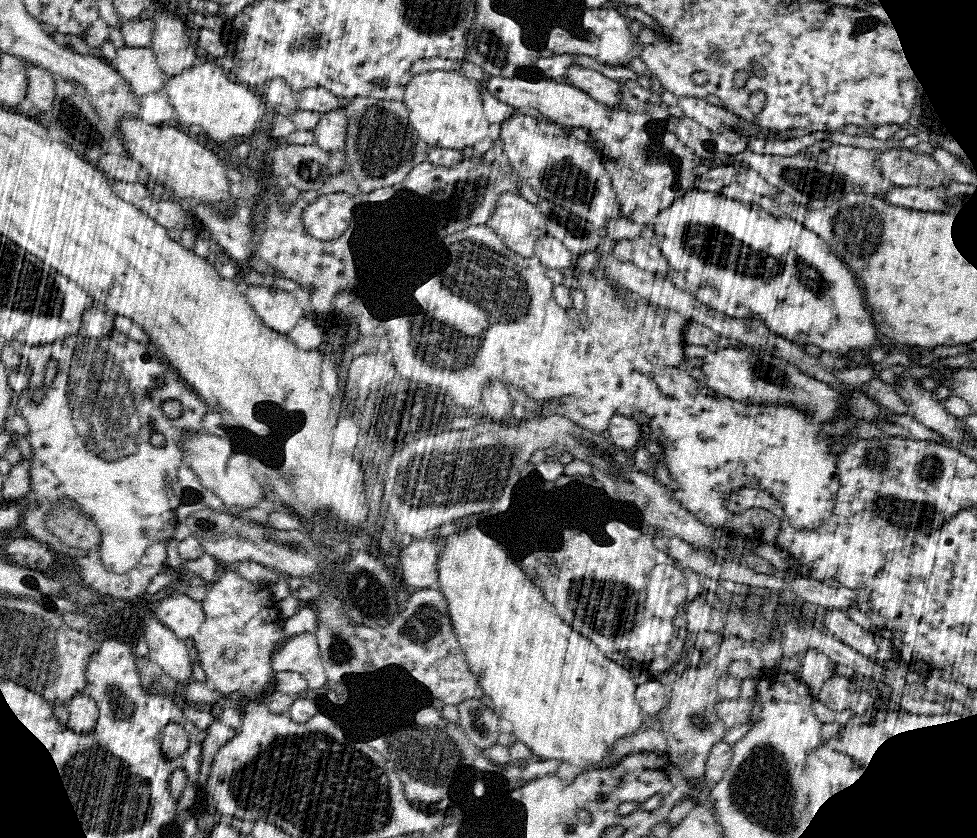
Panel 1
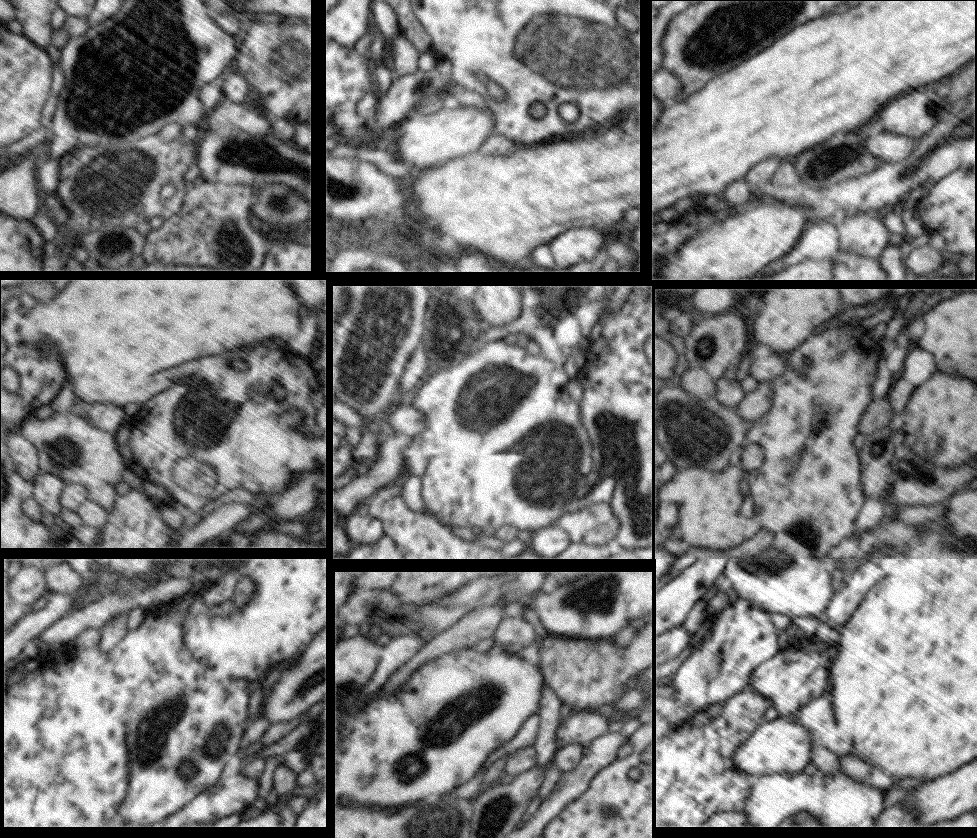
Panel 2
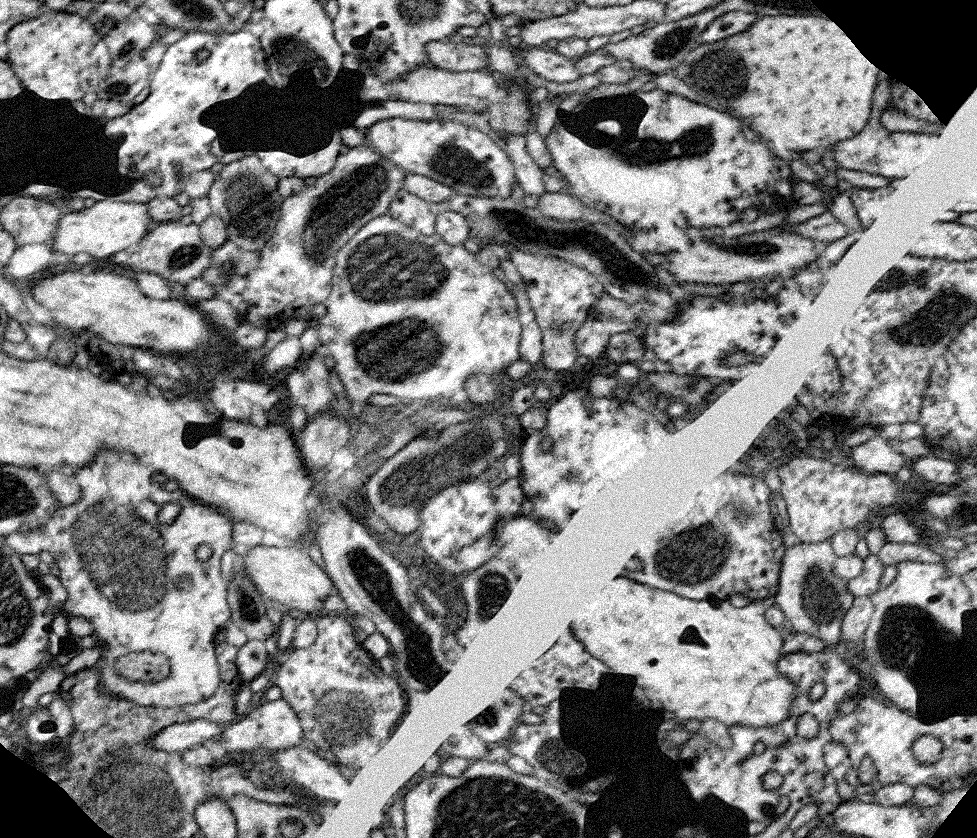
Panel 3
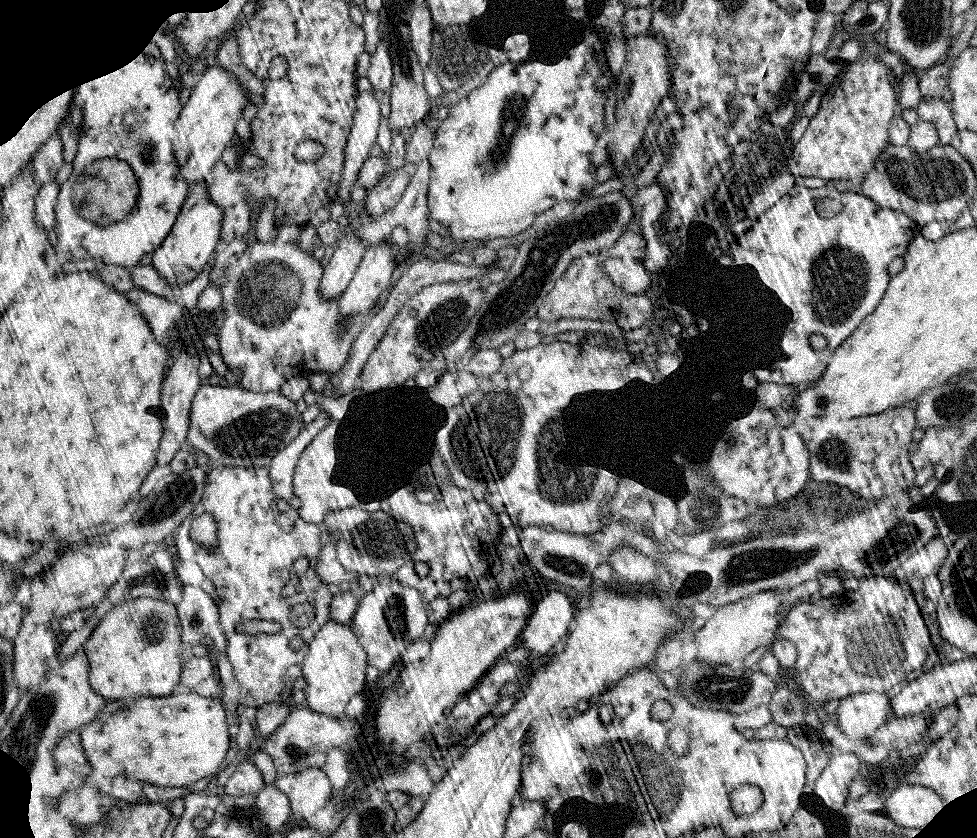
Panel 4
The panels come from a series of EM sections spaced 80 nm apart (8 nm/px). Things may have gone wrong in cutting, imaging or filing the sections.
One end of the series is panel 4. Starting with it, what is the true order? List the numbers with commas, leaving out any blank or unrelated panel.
4, 3, 2, 1

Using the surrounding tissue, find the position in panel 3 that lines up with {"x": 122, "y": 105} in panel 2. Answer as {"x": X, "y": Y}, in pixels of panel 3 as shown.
{"x": 530, "y": 815}

